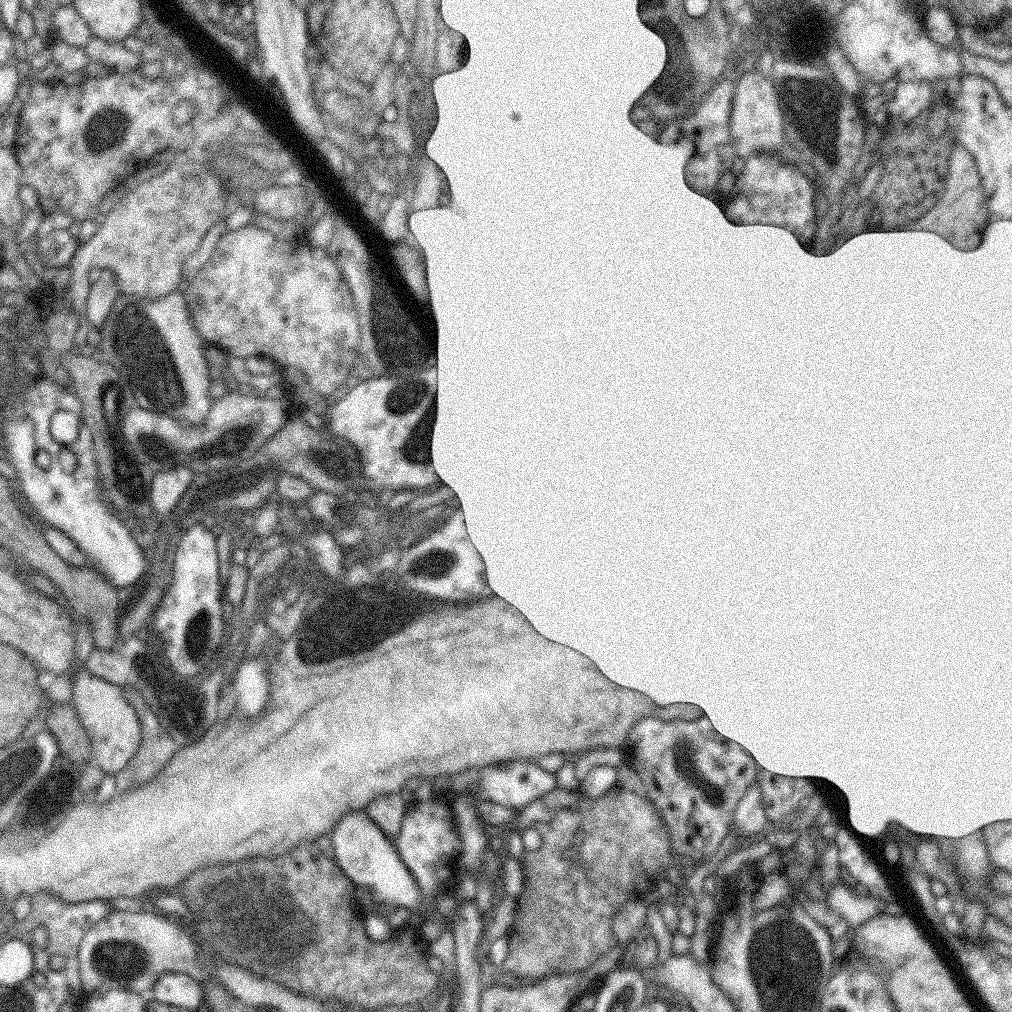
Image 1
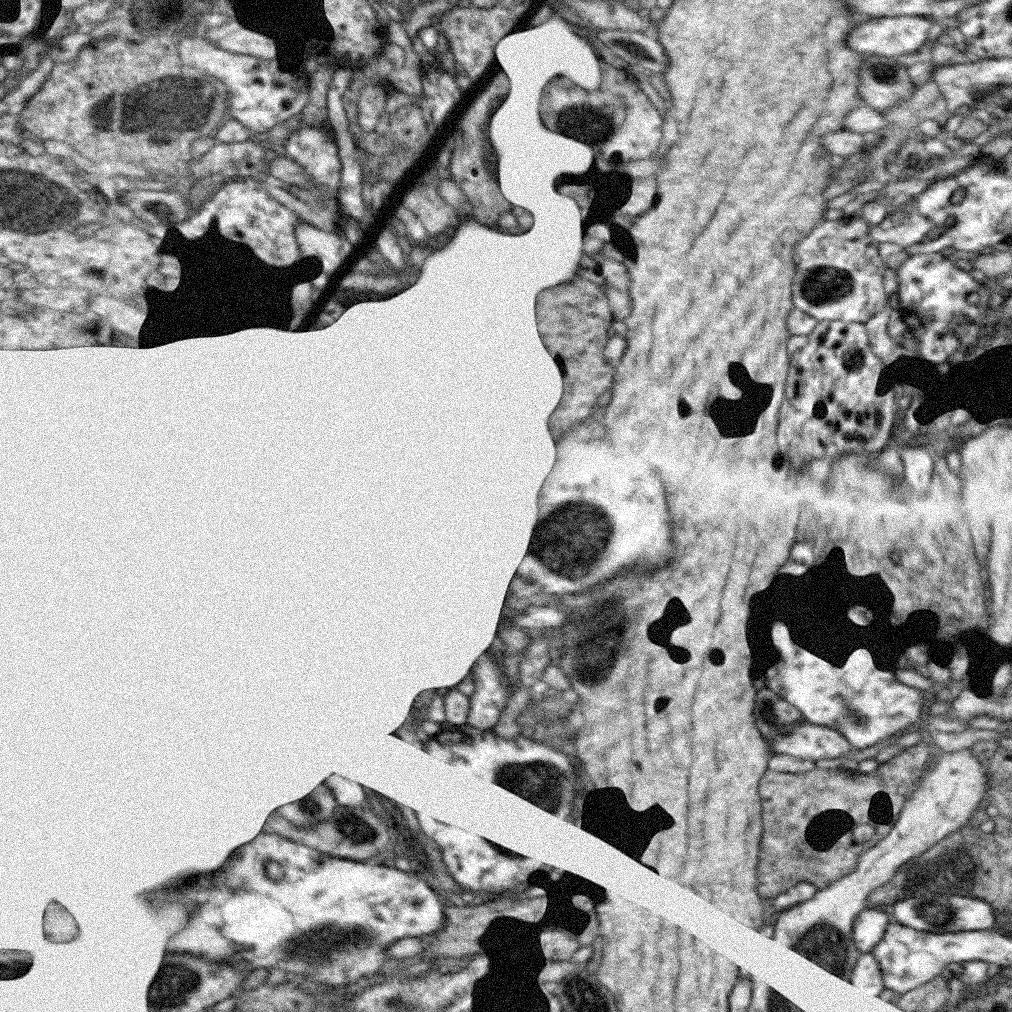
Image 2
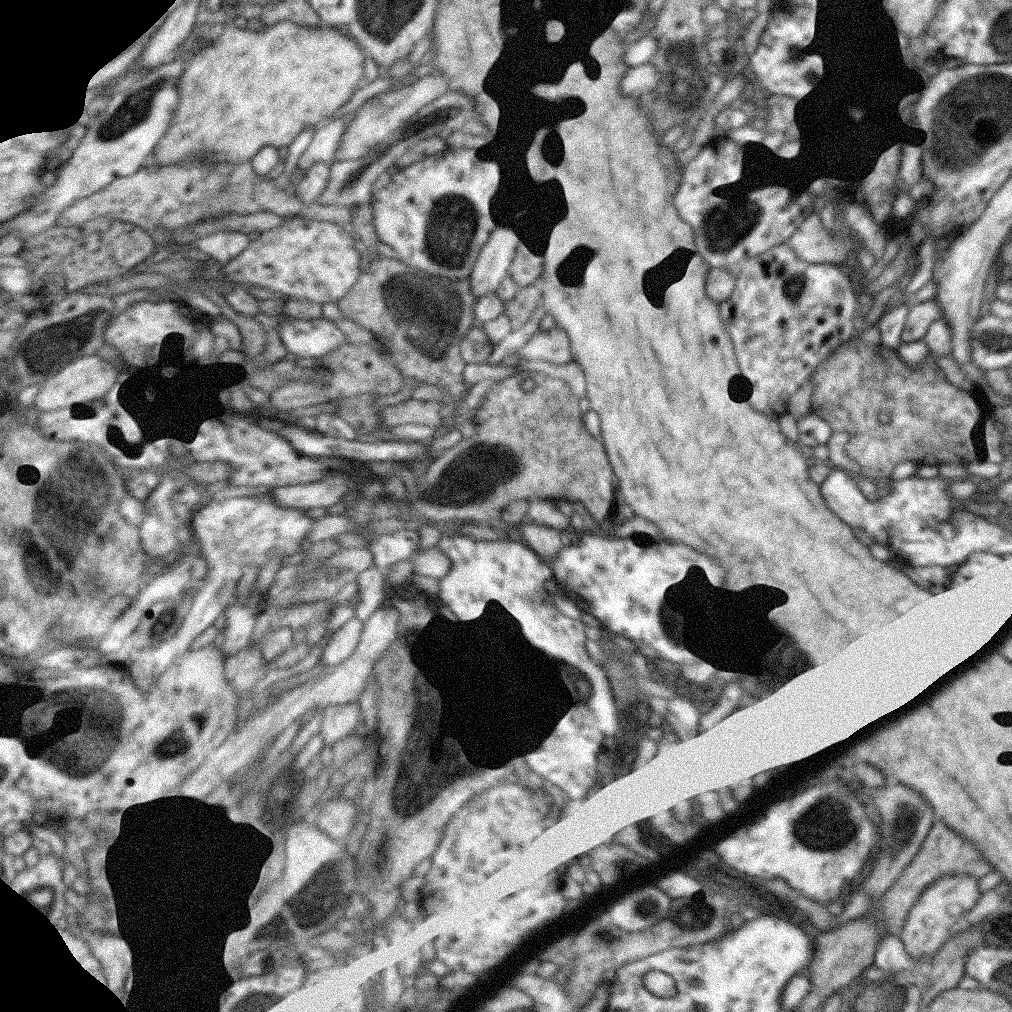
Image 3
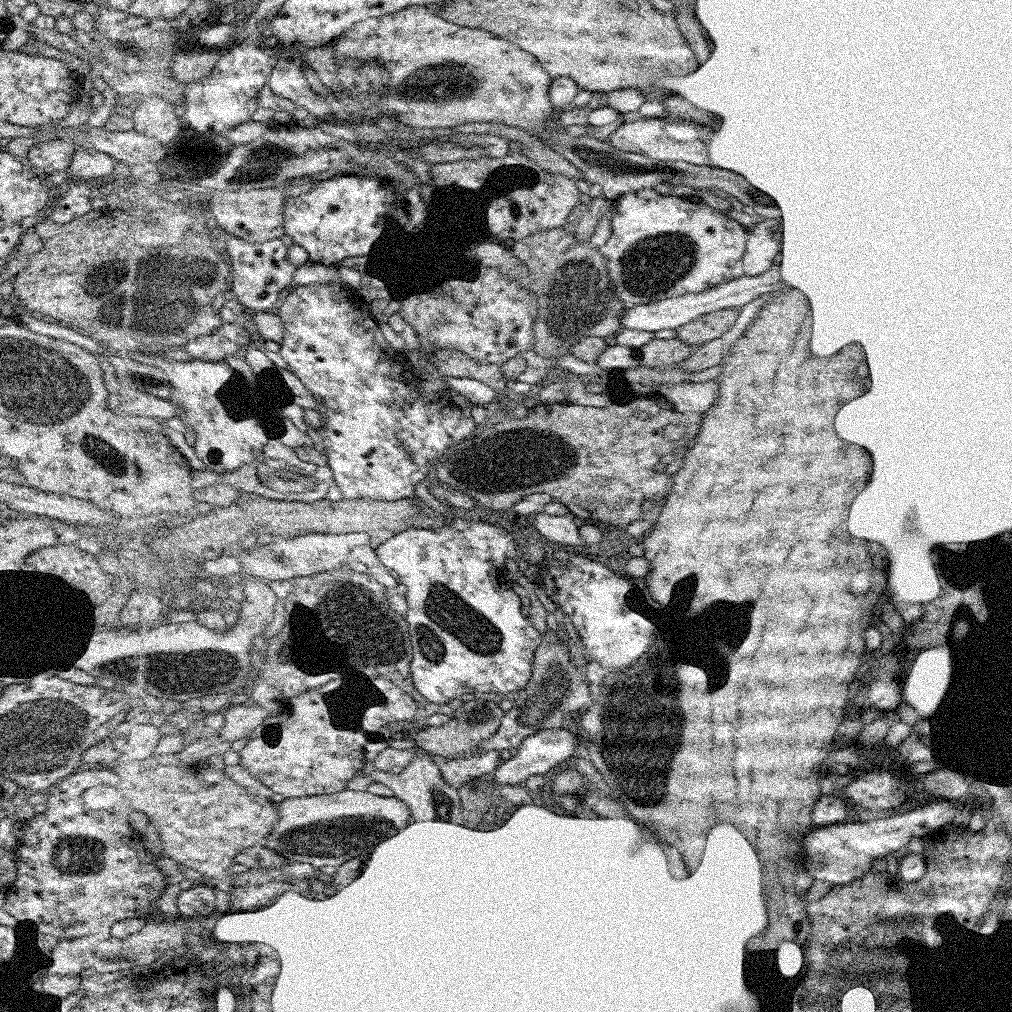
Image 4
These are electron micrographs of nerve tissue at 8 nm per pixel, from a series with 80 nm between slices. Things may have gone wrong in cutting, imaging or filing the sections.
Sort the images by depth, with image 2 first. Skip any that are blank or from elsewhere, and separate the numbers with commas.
2, 3, 1, 4

